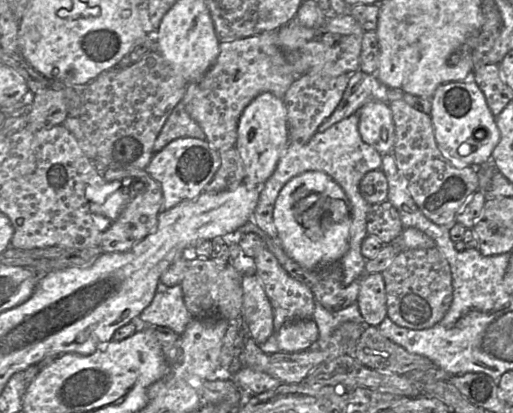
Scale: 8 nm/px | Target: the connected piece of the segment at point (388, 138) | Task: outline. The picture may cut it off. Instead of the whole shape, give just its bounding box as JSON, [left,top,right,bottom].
[357,102,395,156]

